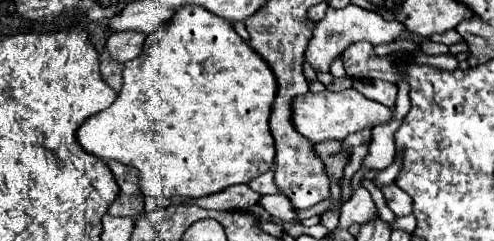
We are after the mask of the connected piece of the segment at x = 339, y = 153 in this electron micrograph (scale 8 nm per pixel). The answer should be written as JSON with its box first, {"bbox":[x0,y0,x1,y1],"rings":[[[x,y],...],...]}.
{"bbox":[315,141,349,183],"rings":[[[329,141],[329,143],[315,143],[315,153],[321,157],[327,177],[337,183],[337,179],[343,177],[343,169],[349,161],[349,153],[341,149],[341,141]]]}

